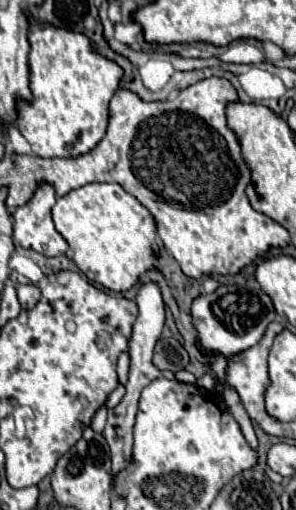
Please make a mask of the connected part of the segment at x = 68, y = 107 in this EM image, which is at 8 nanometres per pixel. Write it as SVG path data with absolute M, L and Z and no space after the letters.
M30 16L30 90L32 100L18 100L16 126L32 144L32 152L42 158L68 158L92 150L104 136L110 118L110 98L118 90L124 70L110 58L92 48L86 34L76 34L68 28L58 28Z

